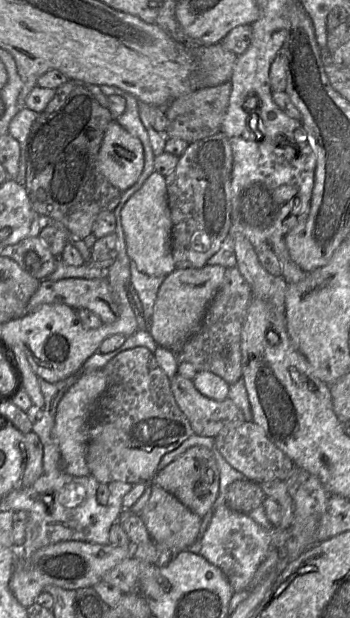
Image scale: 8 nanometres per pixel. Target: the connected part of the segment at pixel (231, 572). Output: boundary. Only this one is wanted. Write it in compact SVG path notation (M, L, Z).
M226 504L213 510L210 524L200 540L199 554L223 572L234 592L240 592L247 589L270 547L283 547L290 536L290 528L265 530L248 514L235 512Z

